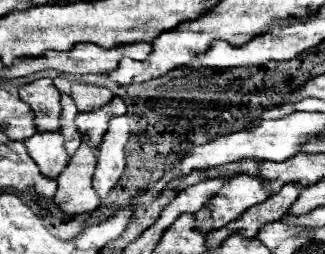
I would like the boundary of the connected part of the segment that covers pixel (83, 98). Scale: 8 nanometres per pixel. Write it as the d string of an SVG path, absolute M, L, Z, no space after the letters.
M54 78L54 86L62 92L72 96L80 112L88 112L94 108L104 106L106 102L112 100L112 92L104 86L94 86L94 84L82 84L82 82L70 82L68 78Z

